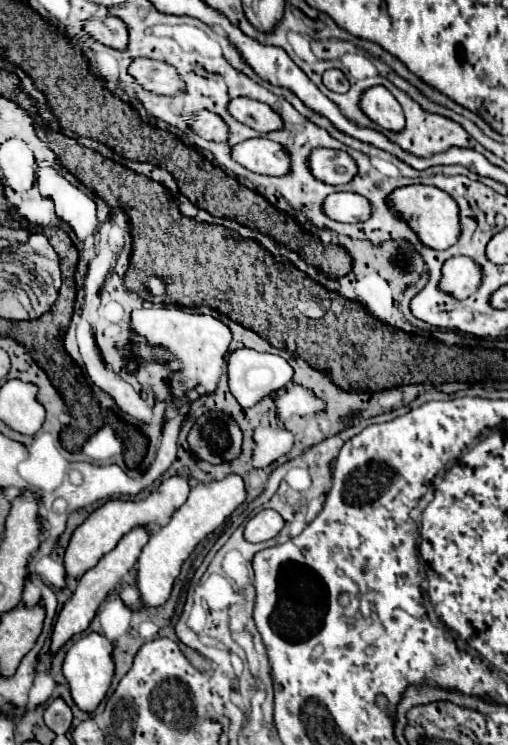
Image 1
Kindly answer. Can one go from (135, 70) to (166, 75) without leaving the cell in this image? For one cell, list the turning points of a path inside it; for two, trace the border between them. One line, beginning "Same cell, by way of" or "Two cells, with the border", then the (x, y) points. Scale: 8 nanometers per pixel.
Same cell, by way of (150, 74)

